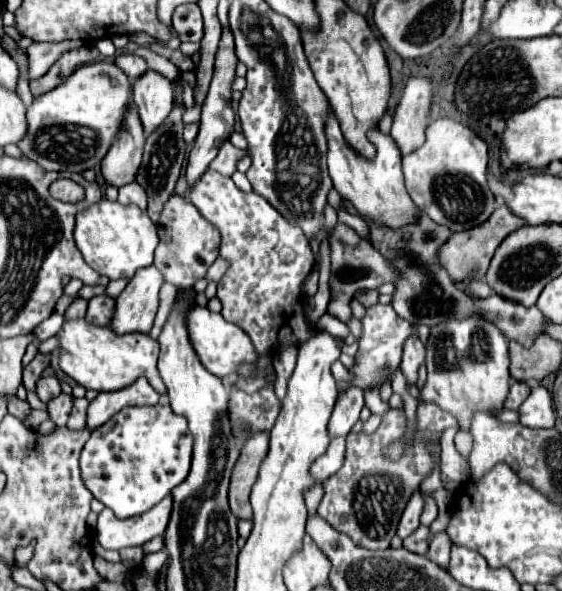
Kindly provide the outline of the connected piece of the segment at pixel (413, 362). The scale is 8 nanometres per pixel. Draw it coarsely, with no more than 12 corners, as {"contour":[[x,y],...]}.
{"contour":[[413,334],[405,340],[401,368],[409,384],[417,382],[417,368],[425,362],[425,346]]}

